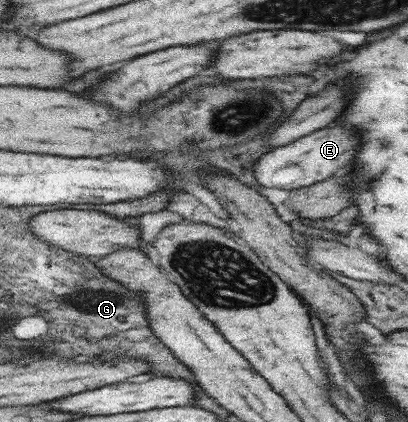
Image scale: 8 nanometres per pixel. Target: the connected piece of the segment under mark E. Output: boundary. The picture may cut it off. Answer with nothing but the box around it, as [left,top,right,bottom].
[254,126,358,190]

